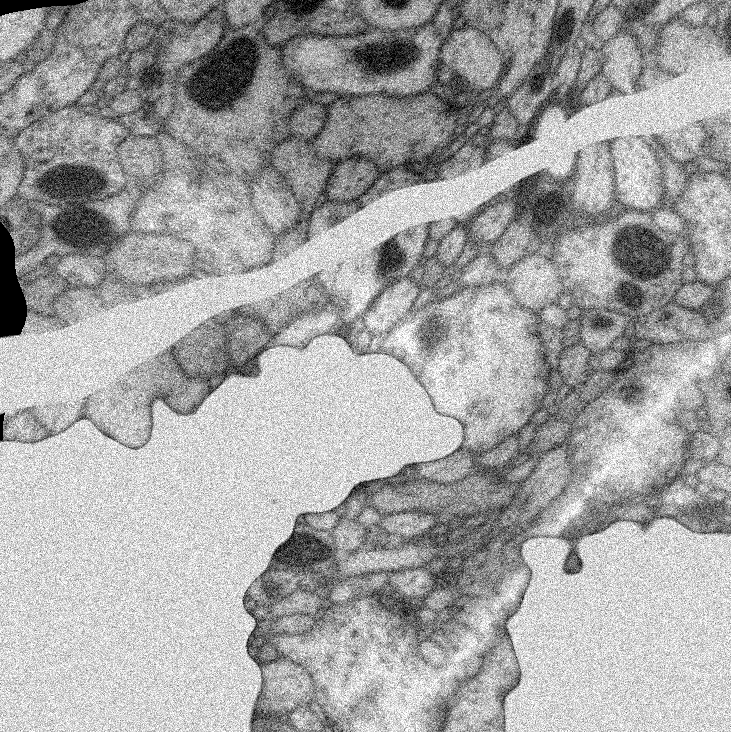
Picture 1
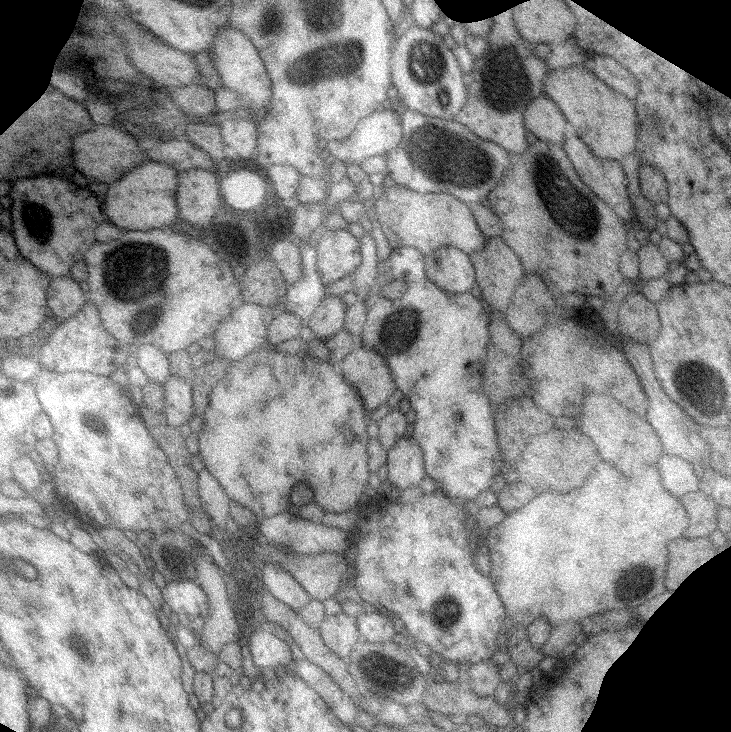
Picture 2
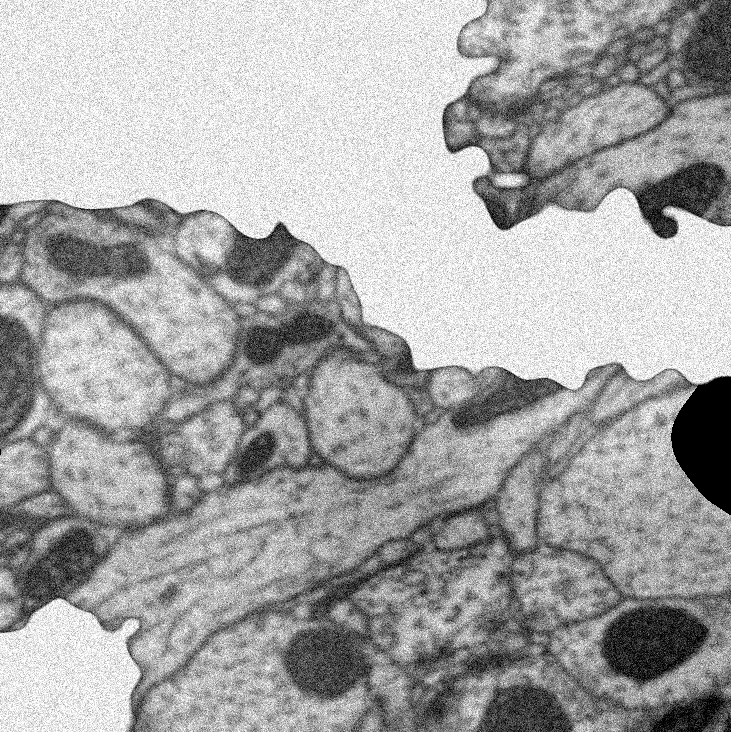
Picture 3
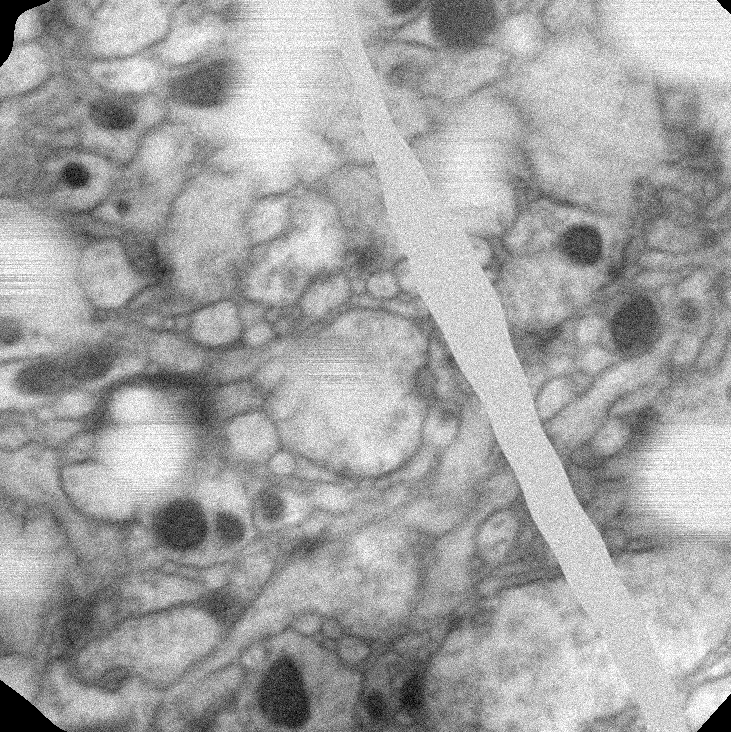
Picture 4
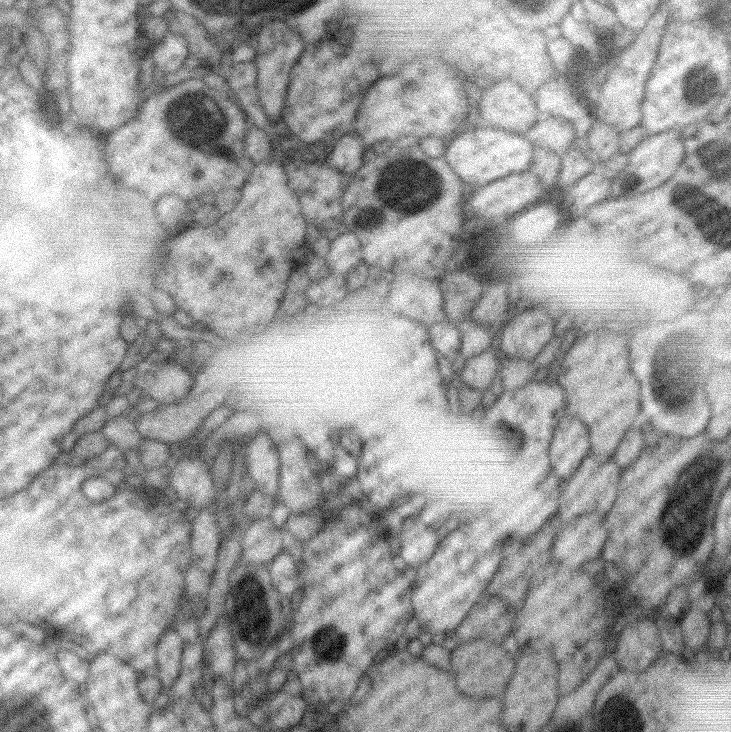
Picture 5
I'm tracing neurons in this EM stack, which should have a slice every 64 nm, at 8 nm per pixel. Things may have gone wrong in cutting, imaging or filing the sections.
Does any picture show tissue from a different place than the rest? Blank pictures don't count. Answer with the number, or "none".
3

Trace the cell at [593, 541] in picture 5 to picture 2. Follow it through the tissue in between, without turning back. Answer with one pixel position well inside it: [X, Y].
[530, 308]

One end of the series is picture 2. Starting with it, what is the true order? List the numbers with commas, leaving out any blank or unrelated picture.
2, 5, 1, 4

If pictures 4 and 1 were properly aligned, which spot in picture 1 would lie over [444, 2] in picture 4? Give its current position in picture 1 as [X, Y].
[75, 212]

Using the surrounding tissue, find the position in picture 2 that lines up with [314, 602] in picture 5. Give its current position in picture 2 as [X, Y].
[406, 610]

